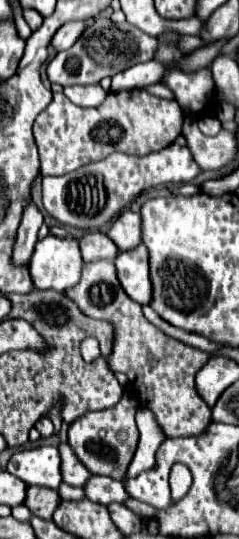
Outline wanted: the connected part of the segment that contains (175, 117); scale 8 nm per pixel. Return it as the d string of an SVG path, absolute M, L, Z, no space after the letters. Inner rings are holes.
M144 89L110 93L106 101L92 109L74 107L64 93L54 93L50 105L34 121L34 139L40 153L42 175L66 175L88 163L102 161L112 153L148 155L160 151L182 135L184 117L174 101L148 95Z

